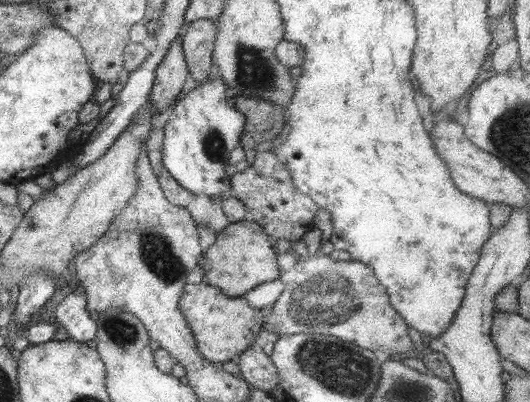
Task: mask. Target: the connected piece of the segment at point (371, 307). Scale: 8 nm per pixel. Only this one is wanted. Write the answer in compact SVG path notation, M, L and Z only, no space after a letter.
M325 254L301 256L291 269L282 271L280 279L285 288L273 304L272 319L265 326L274 326L276 334L300 335L309 332L316 336L336 336L373 353L376 350L390 355L416 353L404 317L390 304L385 289L370 266L356 260L332 260Z

